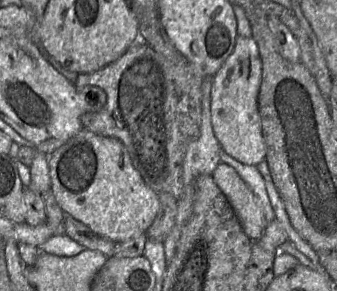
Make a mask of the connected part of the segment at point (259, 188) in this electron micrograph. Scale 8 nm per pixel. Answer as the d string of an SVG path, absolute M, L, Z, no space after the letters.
M222 148L220 150L220 160L221 162L231 166L252 190L256 198L259 200L259 205L263 210L266 225L275 220L275 214L265 188L264 179L257 167L240 163L233 157L229 156Z

